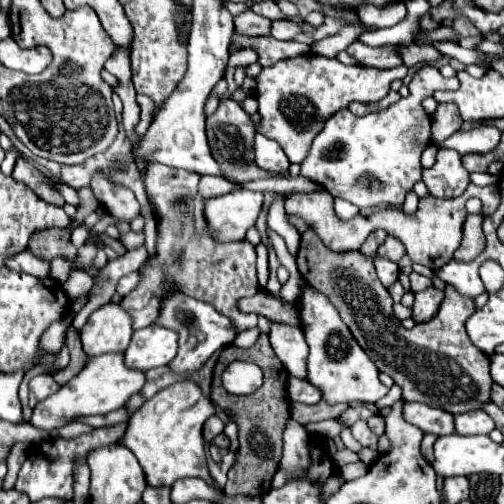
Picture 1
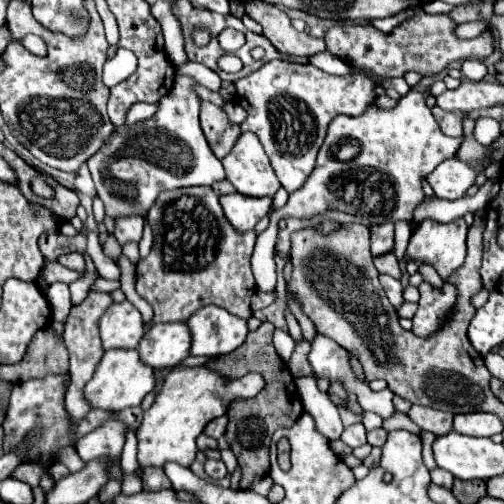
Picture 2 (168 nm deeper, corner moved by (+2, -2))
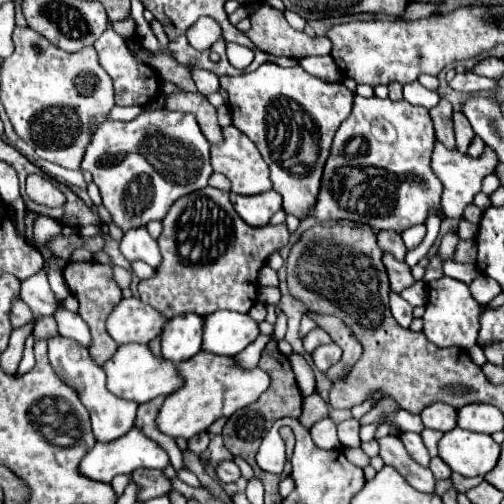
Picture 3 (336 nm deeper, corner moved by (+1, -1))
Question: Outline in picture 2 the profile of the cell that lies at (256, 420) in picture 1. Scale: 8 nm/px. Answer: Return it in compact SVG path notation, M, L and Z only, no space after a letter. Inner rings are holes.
M262 323L258 331L248 333L246 341L242 347L238 347L234 353L218 357L216 361L210 361L208 367L226 375L226 377L242 377L248 371L256 371L260 375L264 375L266 379L266 387L262 389L262 393L258 393L254 399L240 399L234 401L228 409L228 427L226 427L226 441L230 445L230 449L234 451L238 465L242 469L242 479L240 479L240 489L248 489L254 477L264 477L270 471L270 459L268 459L268 445L272 439L272 433L278 427L288 427L290 423L286 423L284 419L298 419L304 413L302 407L302 399L296 391L294 379L288 371L288 365L282 361L282 357L276 353L274 345L272 345L272 333L274 333L274 325L272 323Z

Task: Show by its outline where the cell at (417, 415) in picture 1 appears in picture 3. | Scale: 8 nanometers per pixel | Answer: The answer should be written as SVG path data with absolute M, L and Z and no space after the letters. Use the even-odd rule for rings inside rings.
M447 404L427 406L419 416L421 416L425 428L449 432L449 430L453 430L457 426L457 410L449 408Z

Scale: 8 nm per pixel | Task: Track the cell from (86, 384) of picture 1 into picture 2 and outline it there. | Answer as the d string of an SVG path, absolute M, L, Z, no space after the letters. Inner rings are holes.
M112 349L106 351L100 365L94 371L94 377L88 381L84 387L84 395L90 403L90 407L106 409L106 411L122 411L126 407L138 407L144 397L154 391L156 379L154 379L154 369L144 365L140 361L140 355L136 349Z

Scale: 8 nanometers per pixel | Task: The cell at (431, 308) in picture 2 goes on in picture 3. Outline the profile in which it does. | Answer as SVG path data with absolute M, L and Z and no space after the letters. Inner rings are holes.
M439 278L427 286L427 304L423 314L423 334L435 346L457 346L468 350L477 343L479 324L479 304L473 300L469 286L453 278Z

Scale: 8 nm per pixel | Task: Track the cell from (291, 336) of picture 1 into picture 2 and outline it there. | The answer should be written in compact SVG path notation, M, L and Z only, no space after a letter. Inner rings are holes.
M300 377L300 379L296 379L296 387L302 397L304 411L312 415L318 431L330 441L338 439L344 431L344 425L340 421L336 405L330 401L330 397L326 393L322 393L316 387L316 379L314 377Z

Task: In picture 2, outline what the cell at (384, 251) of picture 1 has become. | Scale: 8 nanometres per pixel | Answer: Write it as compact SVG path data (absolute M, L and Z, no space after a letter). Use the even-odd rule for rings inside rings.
M386 253L386 255L376 257L376 259L374 259L374 265L376 265L376 269L378 269L380 273L384 273L384 275L392 275L392 277L396 277L396 279L402 277L402 271L400 271L400 267L398 267L398 259L396 259L394 253Z

